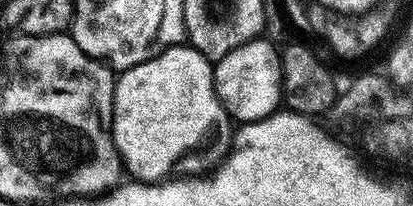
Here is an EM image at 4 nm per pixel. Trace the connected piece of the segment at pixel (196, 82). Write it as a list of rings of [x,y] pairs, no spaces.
[[[185,43],[161,52],[156,58],[140,62],[140,66],[123,68],[114,82],[114,109],[112,110],[112,138],[122,158],[125,171],[135,181],[158,182],[169,177],[174,163],[189,148],[194,148],[206,136],[209,128],[228,120],[228,113],[218,101],[214,89],[214,64],[204,54]]]

